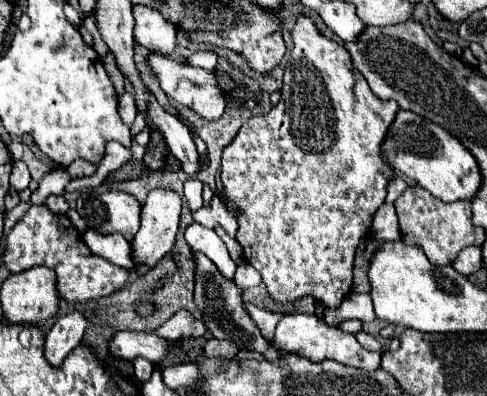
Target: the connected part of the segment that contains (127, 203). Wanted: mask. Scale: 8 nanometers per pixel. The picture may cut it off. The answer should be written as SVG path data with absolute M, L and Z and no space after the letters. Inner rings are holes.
M88 191L88 195L78 195L78 213L86 221L90 229L96 229L104 235L108 233L122 233L128 241L134 239L138 227L140 227L140 203L134 195L126 191Z

